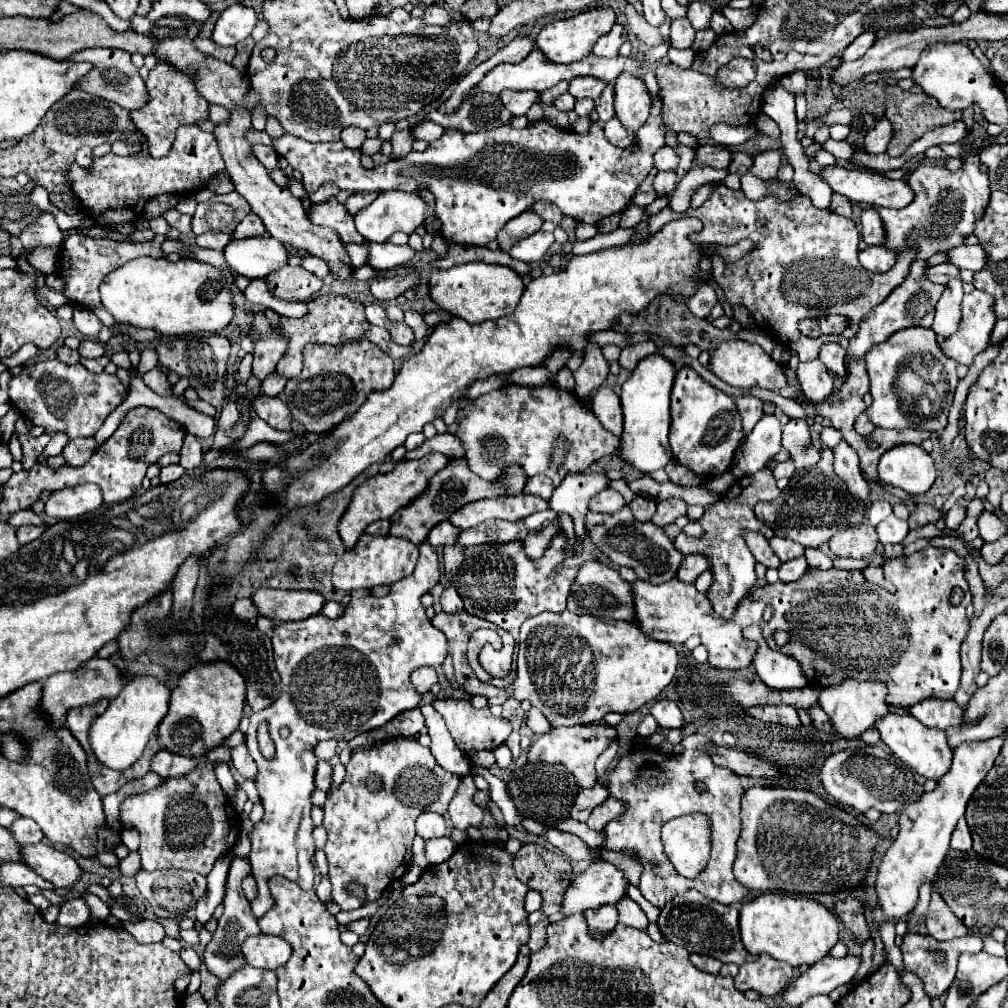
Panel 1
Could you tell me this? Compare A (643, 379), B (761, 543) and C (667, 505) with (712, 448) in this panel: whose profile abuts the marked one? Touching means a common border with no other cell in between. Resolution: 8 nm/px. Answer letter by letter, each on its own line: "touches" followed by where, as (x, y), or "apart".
A: touches (670, 416)
B: apart
C: apart

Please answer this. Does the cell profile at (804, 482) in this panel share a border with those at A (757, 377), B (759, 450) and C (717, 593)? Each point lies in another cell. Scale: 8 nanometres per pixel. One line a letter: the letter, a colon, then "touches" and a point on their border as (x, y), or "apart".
A: apart
B: apart
C: touches (761, 519)

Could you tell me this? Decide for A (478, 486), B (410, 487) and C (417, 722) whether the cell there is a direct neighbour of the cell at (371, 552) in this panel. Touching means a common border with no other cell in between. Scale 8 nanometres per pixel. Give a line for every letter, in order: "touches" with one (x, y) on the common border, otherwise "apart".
A: touches (405, 538)
B: touches (356, 542)
C: apart

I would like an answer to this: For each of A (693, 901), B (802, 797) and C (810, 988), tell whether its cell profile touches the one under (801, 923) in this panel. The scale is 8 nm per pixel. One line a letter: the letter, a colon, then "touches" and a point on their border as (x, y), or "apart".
A: touches (740, 935)
B: touches (779, 891)
C: touches (820, 960)

